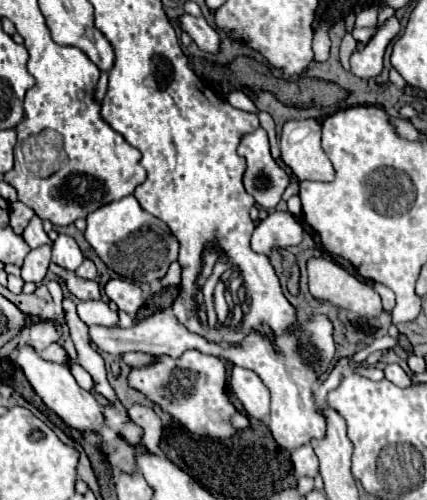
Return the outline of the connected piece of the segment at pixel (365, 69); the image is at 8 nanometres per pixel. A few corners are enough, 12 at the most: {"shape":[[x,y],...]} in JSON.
{"shape":[[391,16],[361,52],[351,56],[351,72],[373,78],[383,70],[387,44],[399,34]]}

